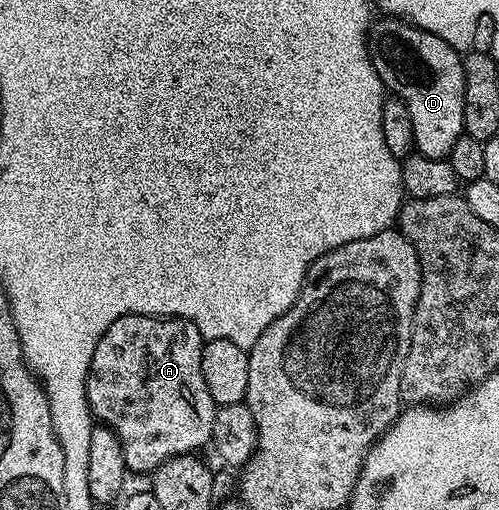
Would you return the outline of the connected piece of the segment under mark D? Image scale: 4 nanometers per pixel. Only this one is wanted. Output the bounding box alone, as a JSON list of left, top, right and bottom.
[367,17,465,159]

